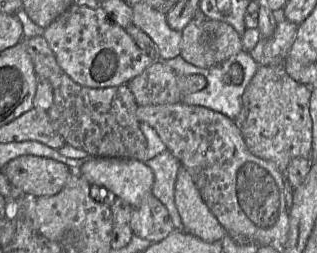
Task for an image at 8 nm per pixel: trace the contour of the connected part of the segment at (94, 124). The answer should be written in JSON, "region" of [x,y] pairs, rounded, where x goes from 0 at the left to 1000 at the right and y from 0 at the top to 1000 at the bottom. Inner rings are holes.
{"region":[[[136,142],[73,150],[69,166],[101,233],[114,300],[145,308],[164,336],[167,407],[148,451],[211,573],[265,593],[281,617],[467,636],[457,628],[464,557],[429,455],[435,415],[401,332],[338,348],[256,340],[189,269]]]}

